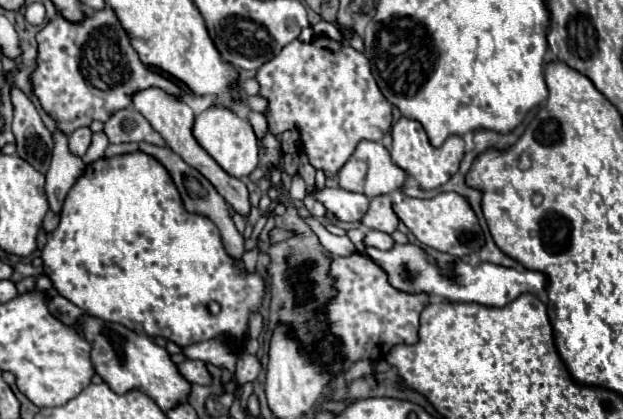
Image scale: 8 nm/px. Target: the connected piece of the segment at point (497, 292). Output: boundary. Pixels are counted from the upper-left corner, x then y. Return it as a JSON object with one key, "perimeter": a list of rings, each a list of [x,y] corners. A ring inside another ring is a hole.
{"perimeter":[[[395,245],[391,251],[379,251],[375,247],[367,247],[365,255],[369,255],[375,263],[387,271],[391,285],[399,291],[409,293],[429,293],[439,295],[445,301],[465,301],[465,303],[481,303],[487,307],[503,307],[517,299],[521,293],[545,293],[547,291],[547,277],[539,271],[519,271],[503,265],[481,263],[473,269],[469,263],[457,263],[449,277],[441,275],[439,267],[431,261],[431,257],[417,245]]]}

